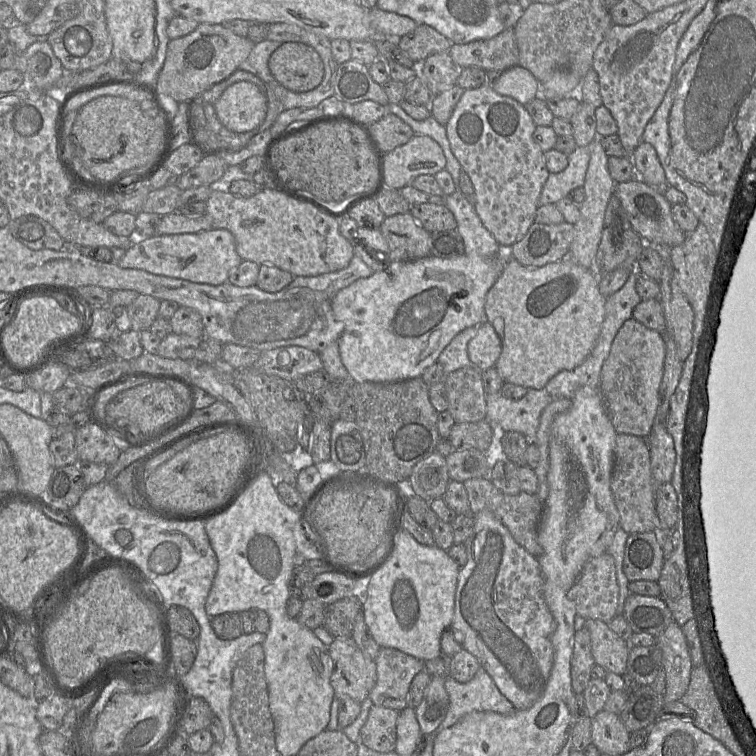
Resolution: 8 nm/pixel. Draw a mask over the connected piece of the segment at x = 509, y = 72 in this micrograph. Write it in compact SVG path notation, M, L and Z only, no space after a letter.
M513 66L503 71L491 86L498 94L511 97L524 106L538 97L541 89L541 83L522 66Z

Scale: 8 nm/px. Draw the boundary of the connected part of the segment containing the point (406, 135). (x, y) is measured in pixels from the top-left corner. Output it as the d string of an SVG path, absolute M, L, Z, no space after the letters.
M390 112L380 120L367 124L367 129L382 154L404 145L414 136L411 127Z

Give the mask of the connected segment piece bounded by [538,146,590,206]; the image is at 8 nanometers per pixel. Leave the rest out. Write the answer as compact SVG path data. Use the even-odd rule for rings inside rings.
M577 146L568 155L568 164L558 173L550 173L546 180L538 205L555 204L566 198L570 191L584 185L585 176L590 160L590 147Z

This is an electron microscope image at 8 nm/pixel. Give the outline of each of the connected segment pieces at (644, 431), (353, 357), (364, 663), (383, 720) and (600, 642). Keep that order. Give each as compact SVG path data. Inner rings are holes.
M635 319L626 320L616 334L604 361L598 391L618 434L646 438L660 404L659 388L664 373L664 333L651 330Z
M464 254L455 258L442 259L429 255L410 262L392 262L384 270L374 272L369 277L360 278L338 291L331 301L331 307L336 320L344 324L344 330L337 342L342 363L349 373L351 382L392 383L420 377L427 367L437 361L441 352L457 334L478 323L487 322L485 314L486 295L502 273L505 262L504 256L484 257L478 254Z
M335 638L328 647L334 670L330 678L336 696L349 696L358 703L368 698L377 681L375 660L365 655L351 638Z
M373 704L367 721L360 730L361 743L376 752L395 752L399 713L394 709Z
M587 619L584 627L590 634L591 654L595 664L607 673L623 676L626 672L630 641L622 640L601 620Z

